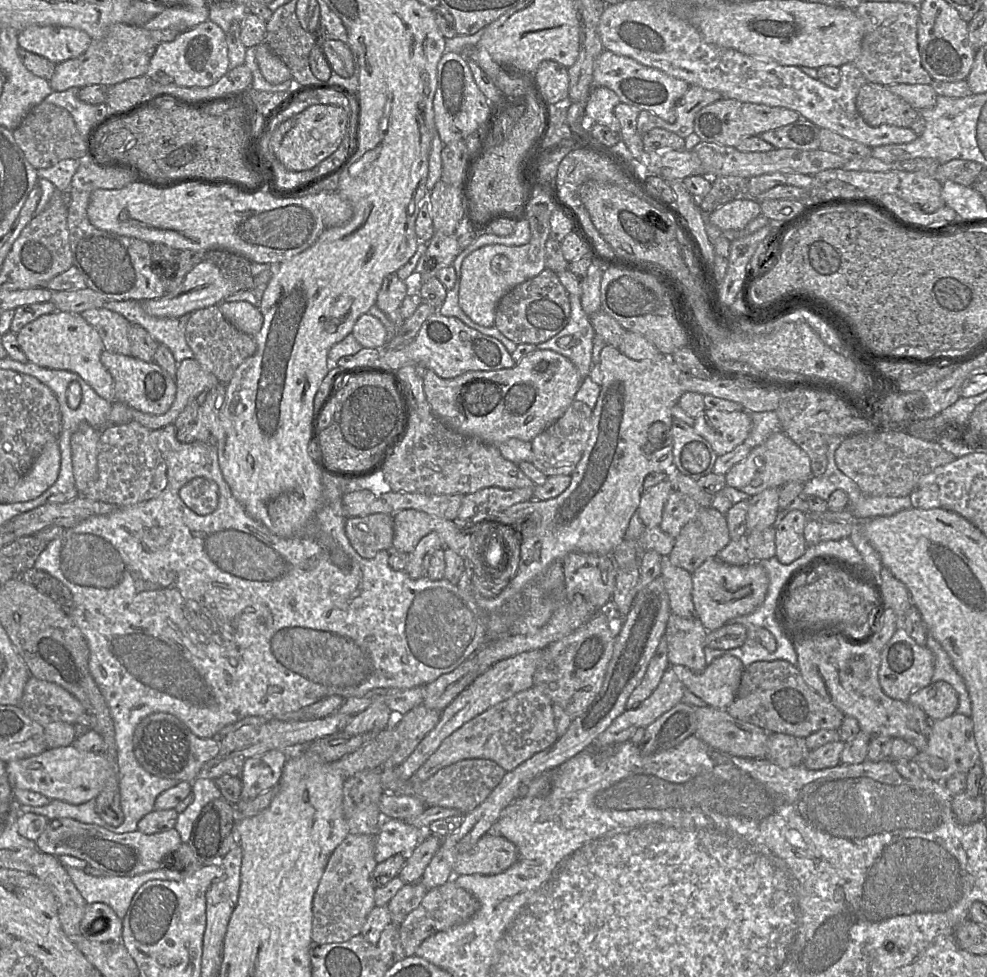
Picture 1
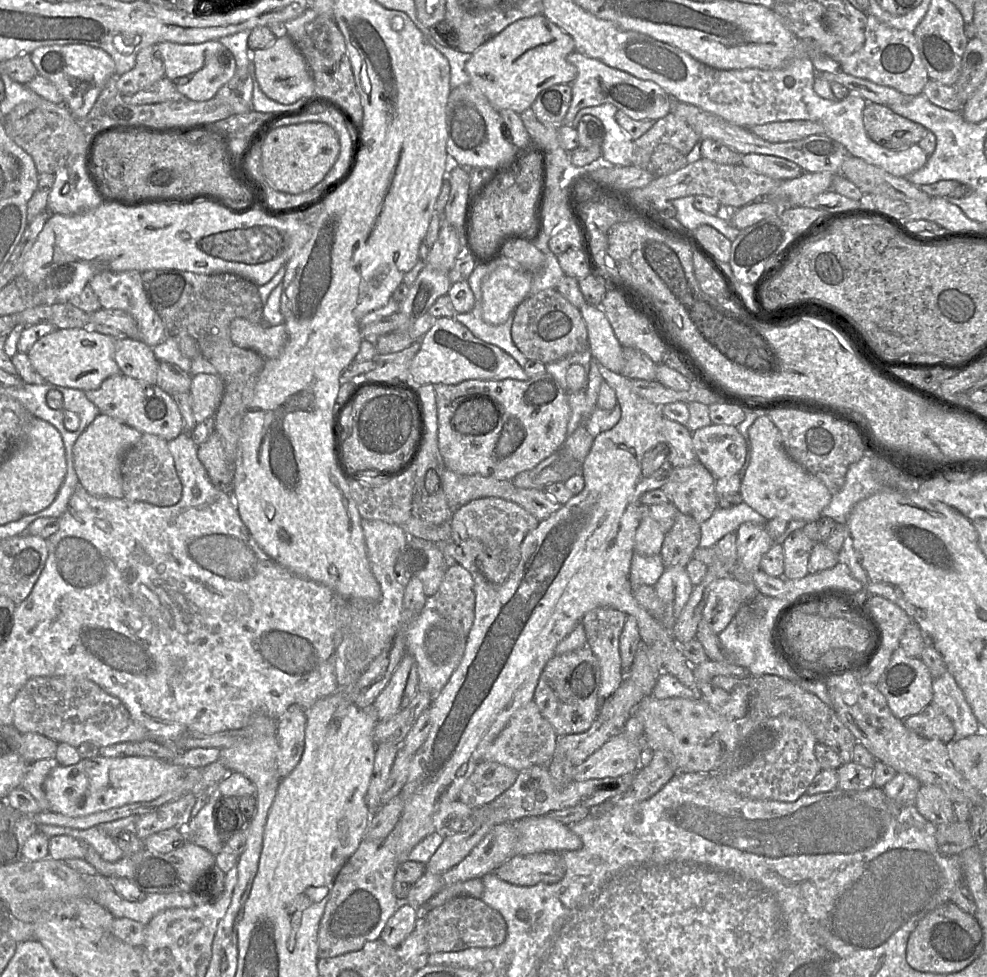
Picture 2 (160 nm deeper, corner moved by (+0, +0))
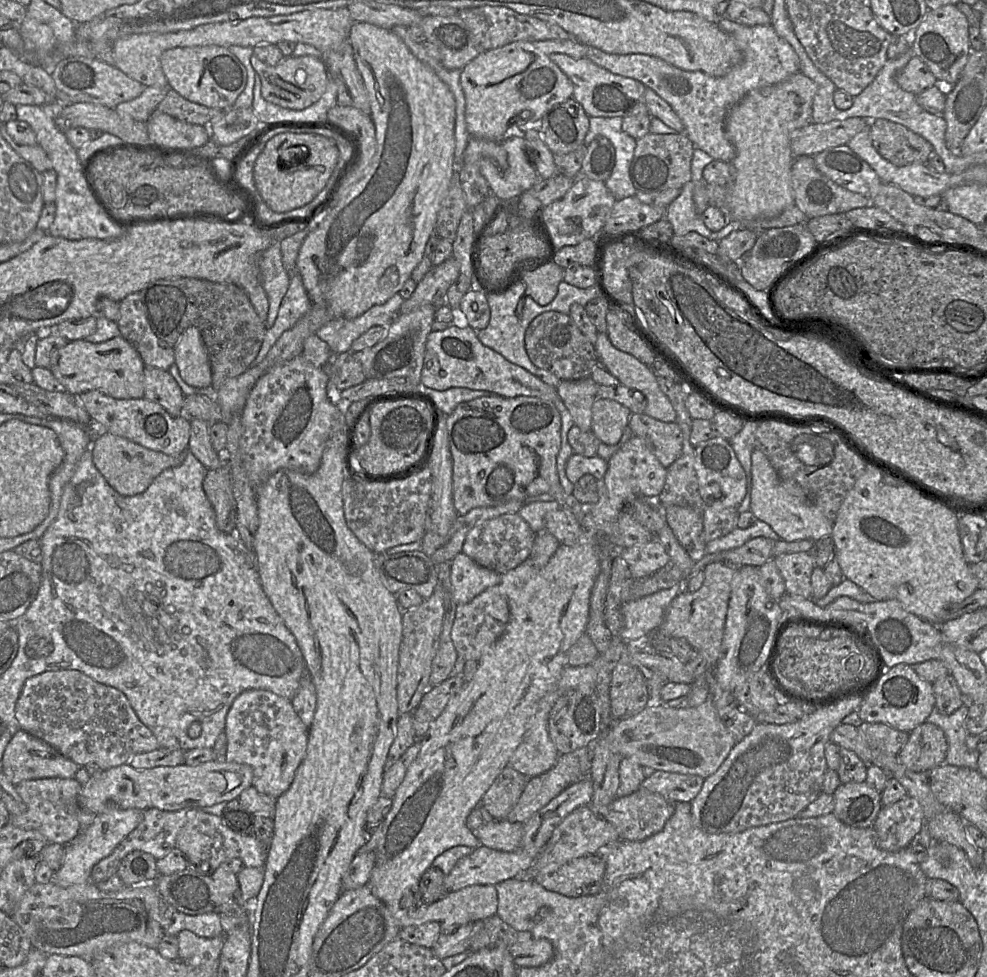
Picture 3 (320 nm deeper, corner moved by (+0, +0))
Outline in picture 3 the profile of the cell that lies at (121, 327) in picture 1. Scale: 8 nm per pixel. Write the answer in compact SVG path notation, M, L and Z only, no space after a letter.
M145 365L144 398L158 403L171 416L181 416L185 395L168 371Z

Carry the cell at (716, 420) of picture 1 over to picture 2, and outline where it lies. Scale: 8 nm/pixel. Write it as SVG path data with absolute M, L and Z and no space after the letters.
M711 423L692 433L698 461L716 479L738 474L746 455L746 441L737 427Z

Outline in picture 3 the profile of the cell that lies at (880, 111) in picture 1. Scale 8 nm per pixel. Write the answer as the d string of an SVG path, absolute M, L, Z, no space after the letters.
M886 119L871 120L870 134L875 150L898 167L927 163L929 155L934 151L932 144L922 136Z

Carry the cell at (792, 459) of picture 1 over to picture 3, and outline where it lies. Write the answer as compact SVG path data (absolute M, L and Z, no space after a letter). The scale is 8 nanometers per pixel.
M759 449L751 453L751 500L750 511L767 523L781 540L817 541L831 536L833 522L828 520L796 483L782 479L771 465L767 456Z

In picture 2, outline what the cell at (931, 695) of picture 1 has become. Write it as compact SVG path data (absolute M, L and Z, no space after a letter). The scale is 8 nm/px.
M931 703L918 714L906 718L904 724L908 730L927 739L939 740L944 744L954 739L951 720Z

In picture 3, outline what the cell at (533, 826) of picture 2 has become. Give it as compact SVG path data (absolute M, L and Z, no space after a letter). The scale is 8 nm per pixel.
M494 820L473 831L474 836L486 847L513 852L520 848L524 827L521 822Z

